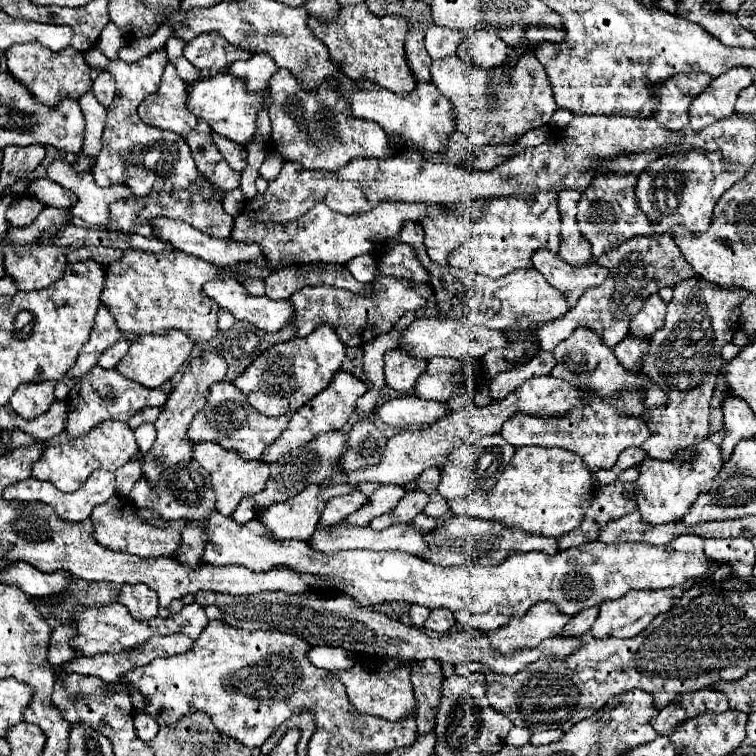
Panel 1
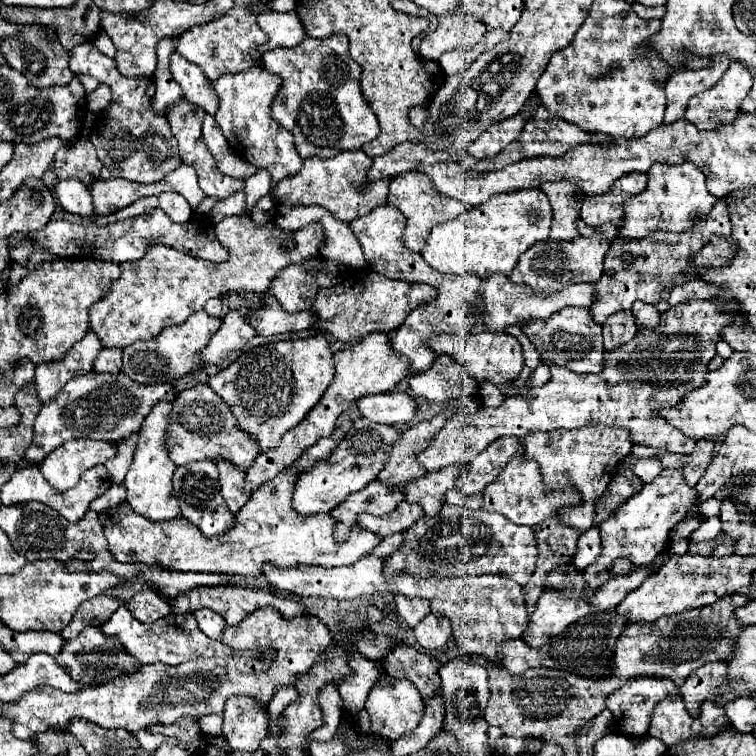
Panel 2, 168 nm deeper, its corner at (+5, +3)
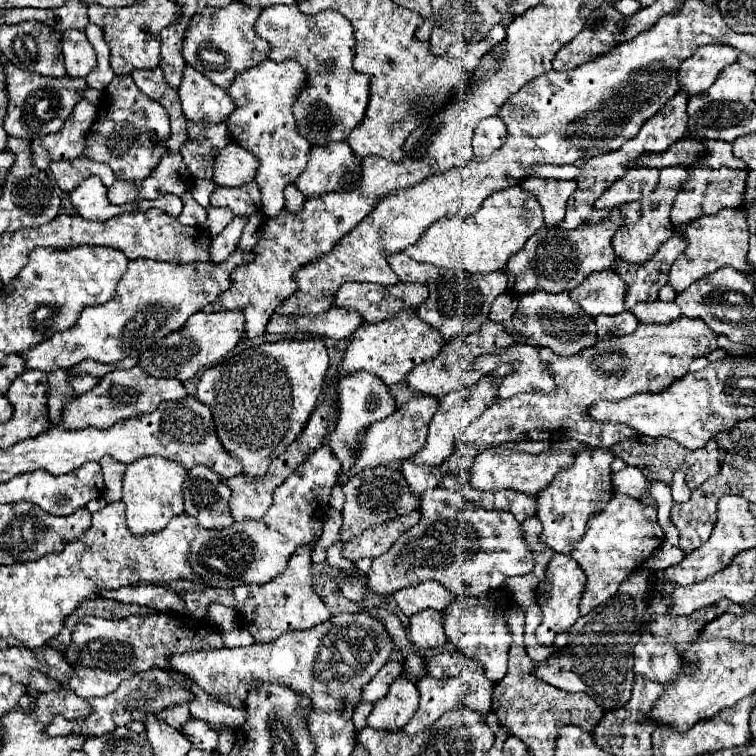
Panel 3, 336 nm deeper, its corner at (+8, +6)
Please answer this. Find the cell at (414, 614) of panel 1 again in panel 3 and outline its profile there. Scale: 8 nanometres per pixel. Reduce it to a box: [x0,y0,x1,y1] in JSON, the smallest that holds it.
[394,580,452,618]

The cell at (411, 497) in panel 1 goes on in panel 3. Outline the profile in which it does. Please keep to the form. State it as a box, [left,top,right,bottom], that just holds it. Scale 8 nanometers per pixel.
[342,510,420,562]

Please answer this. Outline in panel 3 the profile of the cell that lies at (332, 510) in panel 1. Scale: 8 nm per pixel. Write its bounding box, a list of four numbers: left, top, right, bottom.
[340,466,418,542]

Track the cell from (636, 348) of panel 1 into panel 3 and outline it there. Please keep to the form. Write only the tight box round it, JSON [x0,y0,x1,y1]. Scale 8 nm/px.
[596,310,638,338]

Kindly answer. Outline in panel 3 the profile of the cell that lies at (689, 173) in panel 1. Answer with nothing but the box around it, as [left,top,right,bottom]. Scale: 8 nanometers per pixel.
[612,166,688,262]

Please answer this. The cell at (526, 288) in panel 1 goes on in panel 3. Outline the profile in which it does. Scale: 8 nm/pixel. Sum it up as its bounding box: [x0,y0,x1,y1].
[570,270,624,316]

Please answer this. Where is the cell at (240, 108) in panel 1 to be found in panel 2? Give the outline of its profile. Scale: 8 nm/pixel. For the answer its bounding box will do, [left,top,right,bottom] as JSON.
[213,65,303,197]

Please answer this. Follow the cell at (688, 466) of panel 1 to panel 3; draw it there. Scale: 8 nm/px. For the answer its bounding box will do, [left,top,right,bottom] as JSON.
[572,494,664,614]

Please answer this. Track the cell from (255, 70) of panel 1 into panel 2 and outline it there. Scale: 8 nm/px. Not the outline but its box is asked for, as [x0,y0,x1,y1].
[259,11,305,53]

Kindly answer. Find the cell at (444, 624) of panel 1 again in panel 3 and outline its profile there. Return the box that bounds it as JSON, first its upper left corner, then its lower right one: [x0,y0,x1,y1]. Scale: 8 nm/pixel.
[410,610,446,648]

